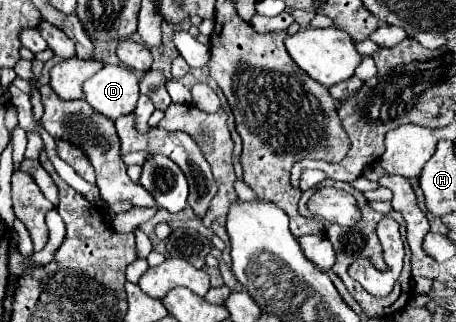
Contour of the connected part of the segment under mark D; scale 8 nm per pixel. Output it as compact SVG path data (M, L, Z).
M104 66L82 84L82 92L84 100L110 120L132 114L140 96L138 78L122 66Z

